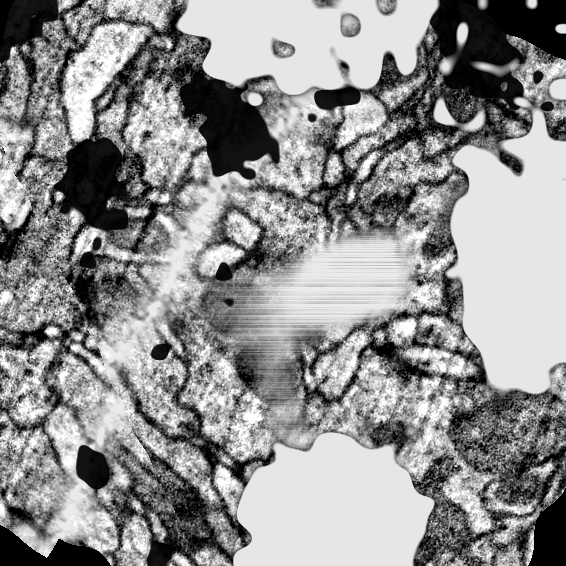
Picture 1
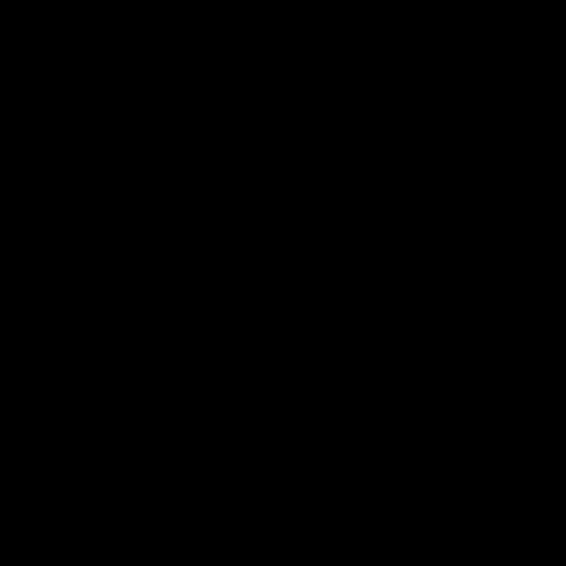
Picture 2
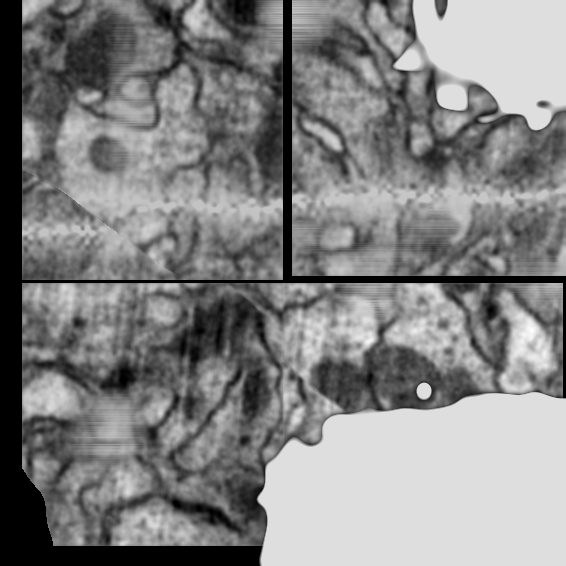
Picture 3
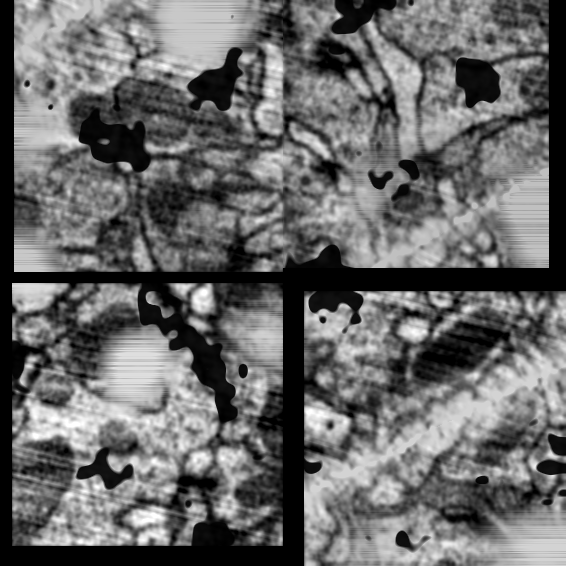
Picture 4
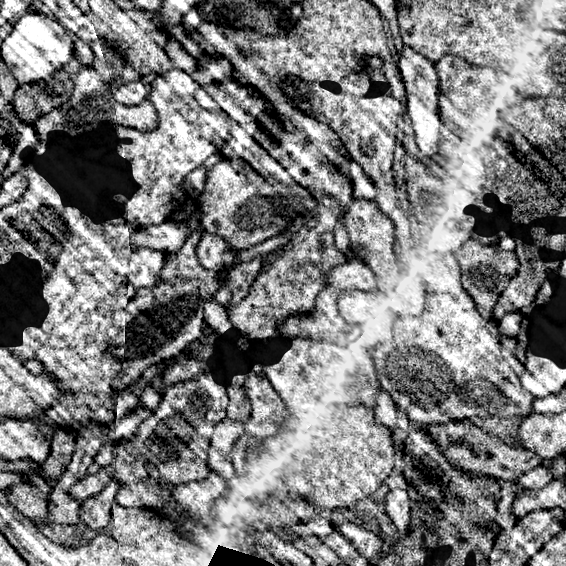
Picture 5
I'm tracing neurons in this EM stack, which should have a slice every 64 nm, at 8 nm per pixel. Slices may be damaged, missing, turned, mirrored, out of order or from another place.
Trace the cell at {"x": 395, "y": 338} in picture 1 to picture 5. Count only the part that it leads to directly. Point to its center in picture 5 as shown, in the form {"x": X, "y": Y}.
{"x": 144, "y": 265}

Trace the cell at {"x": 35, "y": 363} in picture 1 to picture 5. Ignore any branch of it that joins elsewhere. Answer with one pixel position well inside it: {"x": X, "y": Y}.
{"x": 476, "y": 101}

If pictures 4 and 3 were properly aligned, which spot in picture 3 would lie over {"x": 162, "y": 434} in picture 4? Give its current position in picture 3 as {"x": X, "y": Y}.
{"x": 155, "y": 151}

